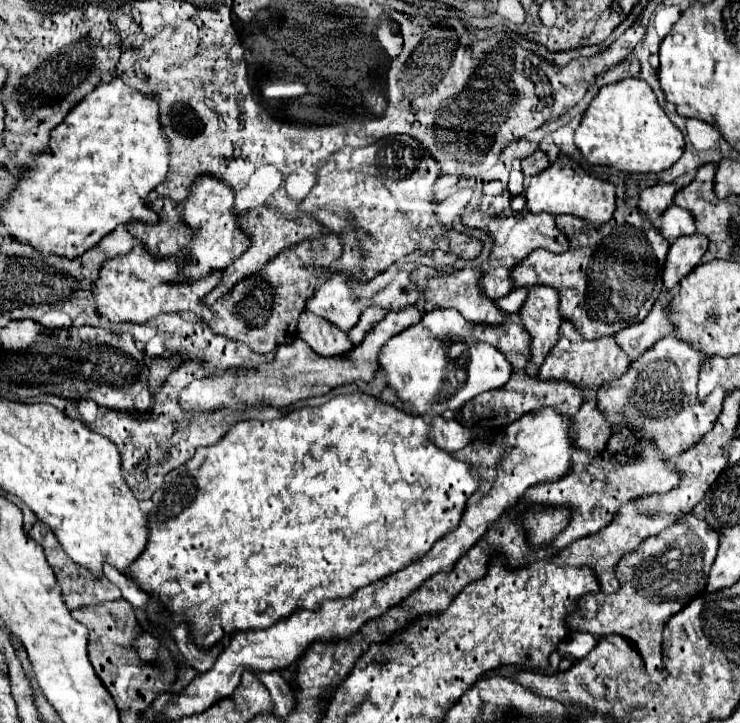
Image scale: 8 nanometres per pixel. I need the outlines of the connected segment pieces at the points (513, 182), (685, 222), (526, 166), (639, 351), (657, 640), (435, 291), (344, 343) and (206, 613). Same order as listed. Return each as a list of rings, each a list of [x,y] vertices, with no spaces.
[[[521,169],[511,171],[511,175],[509,175],[509,191],[511,191],[511,195],[523,193],[523,173],[521,173]]]
[[[671,205],[659,219],[657,219],[657,229],[661,231],[661,235],[669,241],[683,237],[683,235],[693,235],[695,233],[695,217],[691,215],[691,211]]]
[[[535,151],[535,153],[531,153],[529,157],[525,157],[521,161],[521,167],[523,167],[525,175],[535,175],[541,169],[545,169],[547,165],[549,165],[549,161],[547,161],[547,153],[545,151]]]
[[[665,289],[661,293],[661,297],[657,299],[655,307],[649,311],[647,319],[643,319],[637,325],[627,327],[625,331],[615,333],[617,343],[627,351],[627,355],[633,359],[637,359],[639,355],[643,355],[643,351],[647,351],[653,343],[657,343],[659,339],[671,335],[675,331],[675,325],[671,323],[671,311],[669,311],[669,303],[673,299],[675,291]]]
[[[687,515],[673,527],[645,539],[635,551],[619,561],[617,577],[621,589],[617,593],[597,593],[597,597],[579,599],[579,609],[569,615],[571,631],[589,631],[597,637],[617,633],[631,639],[645,659],[647,673],[657,683],[667,675],[663,665],[663,627],[667,625],[667,619],[677,615],[705,589],[721,537],[721,531],[711,527],[705,519]]]
[[[421,265],[417,271],[413,271],[413,281],[419,285],[423,297],[433,307],[451,307],[457,309],[467,321],[471,323],[487,323],[487,325],[499,325],[509,319],[509,313],[505,313],[495,299],[483,295],[483,289],[479,289],[479,275],[483,275],[481,269],[453,269],[451,273],[437,271],[435,267]]]
[[[303,311],[299,315],[299,325],[297,325],[299,337],[309,343],[309,347],[323,355],[323,357],[335,357],[343,355],[353,349],[353,343],[345,331],[335,327],[331,321],[323,317],[315,317],[315,313]]]
[[[349,393],[349,395],[337,395],[335,399],[327,401],[325,405],[319,405],[319,407],[301,407],[301,409],[293,409],[289,411],[287,415],[279,417],[279,419],[273,419],[273,421],[257,421],[257,419],[249,419],[249,421],[241,421],[237,425],[231,427],[231,431],[213,447],[199,447],[199,451],[193,455],[193,459],[189,459],[183,467],[171,471],[163,485],[155,491],[155,495],[151,497],[153,499],[153,509],[149,511],[149,541],[147,541],[147,547],[145,551],[141,553],[141,557],[129,567],[127,573],[131,573],[129,577],[141,587],[145,589],[149,595],[153,595],[153,607],[157,609],[157,603],[159,605],[165,605],[169,607],[169,611],[173,613],[173,621],[175,623],[189,623],[189,629],[191,629],[191,635],[195,639],[197,645],[201,647],[211,647],[215,643],[219,643],[223,639],[223,635],[229,635],[233,631],[245,631],[245,629],[267,629],[271,627],[273,623],[277,623],[281,617],[287,617],[291,615],[295,609],[315,609],[315,607],[321,607],[323,601],[329,601],[329,599],[341,599],[341,597],[347,597],[351,595],[353,591],[357,591],[359,587],[365,587],[369,583],[375,583],[377,579],[383,579],[385,575],[391,575],[395,571],[399,571],[401,567],[407,567],[411,563],[415,563],[415,559],[423,557],[435,541],[439,541],[443,535],[455,531],[455,527],[459,525],[459,519],[465,511],[465,505],[467,505],[467,499],[477,491],[479,487],[479,477],[477,477],[477,465],[473,463],[465,463],[465,461],[459,461],[455,459],[453,453],[445,451],[445,449],[439,449],[431,439],[429,439],[429,423],[423,421],[421,415],[411,415],[411,413],[405,413],[403,409],[395,407],[395,405],[389,405],[389,403],[383,403],[379,397],[373,397],[373,395],[365,395],[365,393]]]

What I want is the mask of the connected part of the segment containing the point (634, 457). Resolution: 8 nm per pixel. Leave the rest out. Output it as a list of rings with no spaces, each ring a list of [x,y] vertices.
[[[615,427],[615,433],[601,453],[589,455],[587,451],[575,447],[571,455],[571,471],[559,481],[539,483],[531,487],[525,499],[517,505],[517,513],[529,505],[569,505],[569,527],[553,541],[555,549],[563,549],[569,543],[607,527],[607,523],[615,519],[615,511],[619,511],[625,501],[675,489],[681,483],[681,477],[683,475],[679,475],[677,467],[671,461],[659,459],[659,453],[651,439],[637,437],[629,427]]]

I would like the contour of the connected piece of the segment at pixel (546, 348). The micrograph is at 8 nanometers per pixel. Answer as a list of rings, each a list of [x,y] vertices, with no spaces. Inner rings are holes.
[[[543,285],[531,287],[529,297],[521,307],[521,323],[531,335],[531,361],[527,365],[527,373],[537,375],[545,357],[557,343],[559,327],[563,323],[557,291]]]

